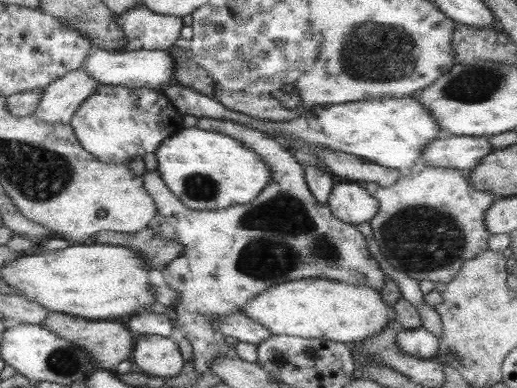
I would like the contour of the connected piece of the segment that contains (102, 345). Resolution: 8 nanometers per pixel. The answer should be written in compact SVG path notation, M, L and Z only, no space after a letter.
M51 311L47 320L41 325L49 327L53 333L69 339L75 345L83 347L93 357L93 363L99 369L114 370L123 360L129 360L133 354L135 334L129 329L126 321L87 319L73 314Z

